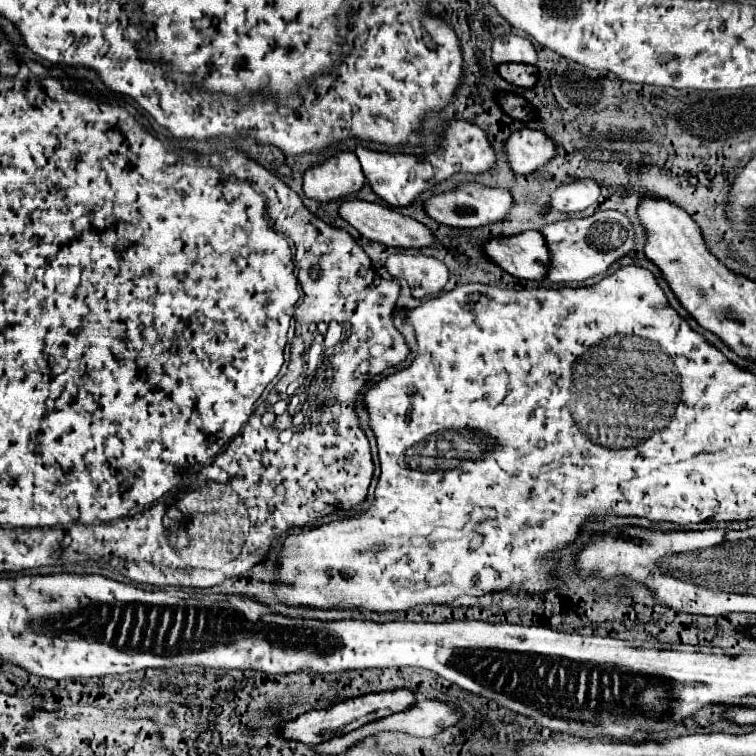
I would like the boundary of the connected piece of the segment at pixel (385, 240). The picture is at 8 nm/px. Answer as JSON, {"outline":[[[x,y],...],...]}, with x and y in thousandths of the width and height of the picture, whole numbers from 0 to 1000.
{"outline":[[[466,263],[466,266],[452,269],[450,284],[476,311],[481,311],[489,319],[500,319],[505,324],[513,324],[513,327],[526,327],[526,329],[563,329],[563,327],[571,327],[577,321],[577,311],[571,308],[569,300],[558,298],[556,292],[550,292],[550,290],[545,290],[540,284],[532,284],[532,282],[521,279],[519,274],[508,274],[508,271],[500,271],[500,269],[487,269],[487,266]]]}

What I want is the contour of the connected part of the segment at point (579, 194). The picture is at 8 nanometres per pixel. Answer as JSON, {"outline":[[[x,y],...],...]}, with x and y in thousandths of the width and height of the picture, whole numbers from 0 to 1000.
{"outline":[[[772,234],[762,237],[759,242],[741,247],[730,255],[730,274],[738,279],[772,279],[783,269],[791,266],[794,242]]]}

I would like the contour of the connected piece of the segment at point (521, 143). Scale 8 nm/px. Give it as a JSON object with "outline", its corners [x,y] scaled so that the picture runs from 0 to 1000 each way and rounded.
{"outline":[[[698,168],[675,179],[669,187],[669,200],[675,221],[685,231],[701,231],[738,205],[738,194],[728,179]]]}

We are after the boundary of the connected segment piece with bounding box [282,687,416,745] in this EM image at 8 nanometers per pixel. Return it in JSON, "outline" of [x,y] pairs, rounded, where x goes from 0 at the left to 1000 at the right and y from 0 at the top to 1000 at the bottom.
{"outline":[[[537,909],[534,911],[521,911],[521,914],[505,914],[505,917],[484,917],[484,919],[476,919],[476,922],[468,922],[468,925],[450,927],[447,933],[439,933],[437,938],[429,938],[429,940],[407,940],[405,946],[378,956],[373,962],[373,972],[378,978],[399,980],[405,985],[423,985],[429,980],[437,980],[442,975],[450,975],[450,972],[463,970],[468,964],[476,964],[476,962],[481,962],[492,954],[508,951],[519,943],[537,940],[548,930],[550,930],[550,917],[545,911],[537,911]]]}

